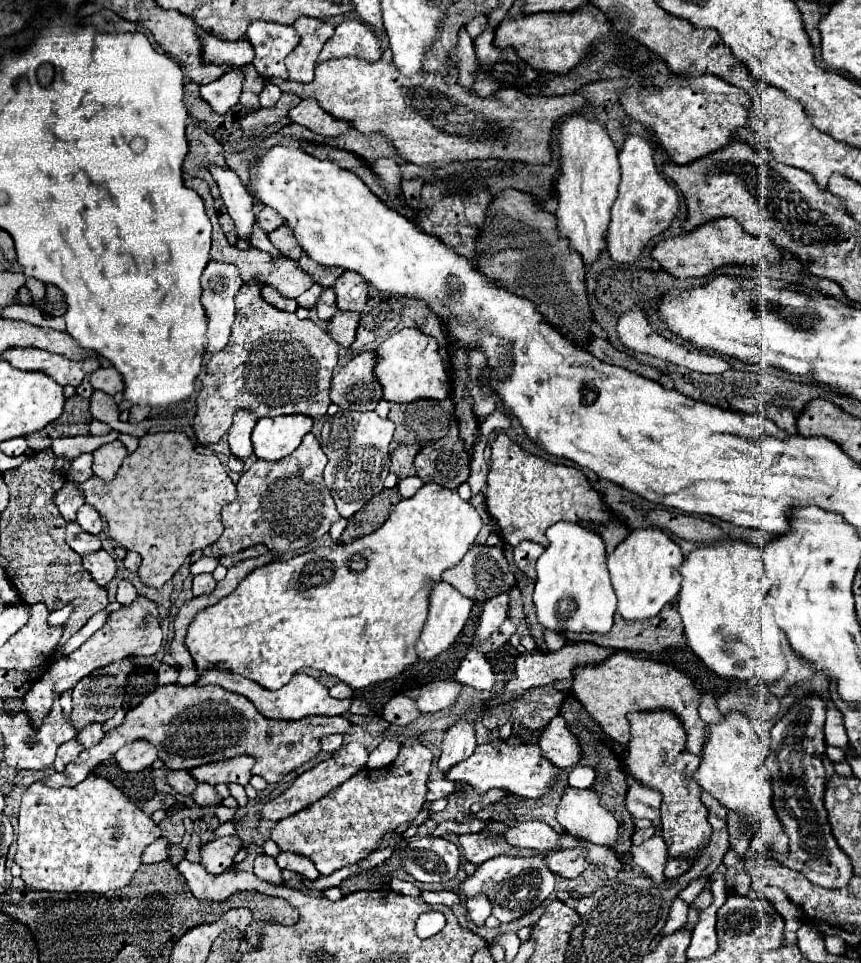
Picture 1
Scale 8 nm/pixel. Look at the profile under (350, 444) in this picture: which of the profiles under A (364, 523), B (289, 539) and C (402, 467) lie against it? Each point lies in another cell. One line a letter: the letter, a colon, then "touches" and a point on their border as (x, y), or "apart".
A: touches (365, 504)
B: touches (324, 481)
C: touches (389, 463)

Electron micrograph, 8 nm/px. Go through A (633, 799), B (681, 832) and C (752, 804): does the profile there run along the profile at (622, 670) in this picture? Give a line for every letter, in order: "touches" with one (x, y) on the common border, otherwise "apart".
A: apart
B: touches (679, 723)
C: touches (704, 741)

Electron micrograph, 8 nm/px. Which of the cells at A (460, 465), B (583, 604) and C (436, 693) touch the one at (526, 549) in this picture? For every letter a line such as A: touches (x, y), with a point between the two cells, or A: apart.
A: apart
B: touches (536, 563)
C: apart

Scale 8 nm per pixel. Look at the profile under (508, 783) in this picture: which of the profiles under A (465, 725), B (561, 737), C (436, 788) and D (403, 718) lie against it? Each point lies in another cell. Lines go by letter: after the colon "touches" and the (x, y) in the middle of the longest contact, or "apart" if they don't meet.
A: touches (462, 761)
B: touches (546, 758)
C: touches (453, 780)
D: apart

